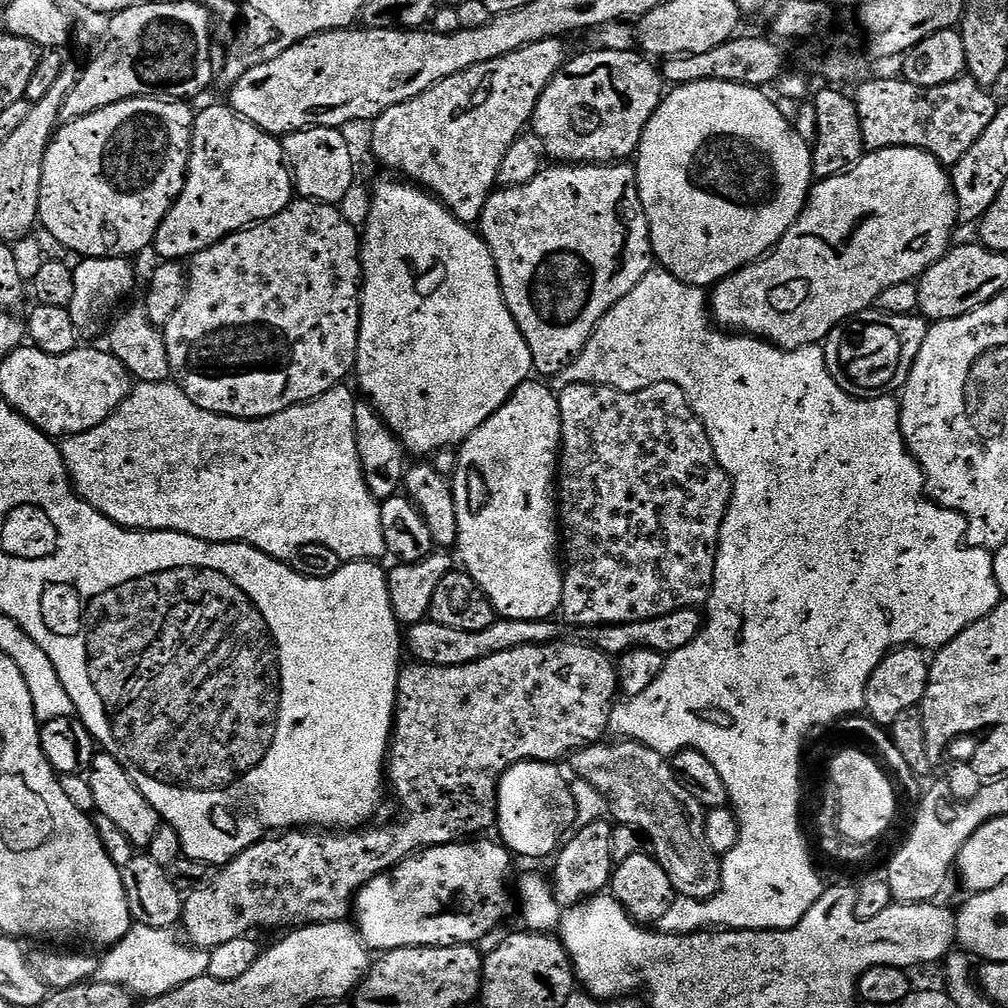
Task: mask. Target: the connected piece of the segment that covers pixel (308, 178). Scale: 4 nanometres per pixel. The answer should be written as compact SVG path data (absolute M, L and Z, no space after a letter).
M304 128L300 132L289 132L283 137L284 158L292 169L294 188L305 200L317 200L319 204L339 205L339 200L348 196L352 183L356 180L356 164L352 161L352 148L345 133L339 128Z

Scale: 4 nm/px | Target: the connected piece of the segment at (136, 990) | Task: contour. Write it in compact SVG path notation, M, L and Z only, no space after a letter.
M133 923L132 929L99 957L94 979L122 986L133 997L153 1000L186 986L186 982L207 976L210 951L193 948L174 933L172 928L151 928Z

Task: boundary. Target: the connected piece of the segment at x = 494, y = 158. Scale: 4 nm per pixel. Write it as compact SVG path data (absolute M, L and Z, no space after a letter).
M560 38L534 42L522 50L514 50L502 58L494 58L494 62L482 62L478 66L470 66L470 70L462 70L458 74L447 76L444 80L439 80L434 86L430 86L422 94L415 96L413 100L407 100L401 104L390 106L382 115L376 117L374 123L371 125L371 128L373 127L372 152L376 155L377 162L380 163L382 167L389 168L389 170L392 171L389 173L399 174L405 181L427 190L431 195L435 196L441 204L447 206L452 211L452 214L459 218L464 224L469 226L475 225L477 221L479 221L489 196L492 195L494 189L497 187L498 166L502 166L502 158L506 158L506 150L510 150L512 143L529 127L532 112L536 108L538 98L544 93L548 83L556 77L557 72L559 72L566 63L564 43L565 41Z

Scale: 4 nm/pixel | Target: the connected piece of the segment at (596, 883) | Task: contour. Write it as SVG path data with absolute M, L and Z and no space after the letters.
M601 818L589 824L579 825L567 837L563 847L555 853L556 865L552 868L550 883L552 895L555 896L556 903L560 905L561 909L572 908L591 896L601 895L611 885L614 871L612 863L613 825L607 824L606 821L607 819Z

